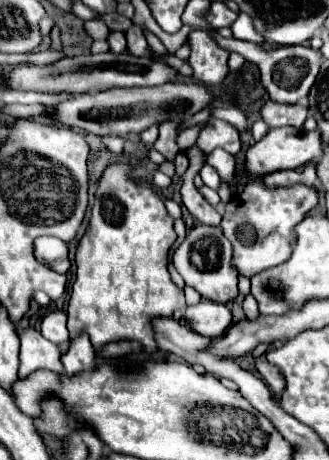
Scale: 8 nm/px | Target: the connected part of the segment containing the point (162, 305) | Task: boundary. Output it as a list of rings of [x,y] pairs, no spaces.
[[[116,162],[104,170],[98,182],[92,216],[74,254],[76,280],[72,284],[72,296],[66,312],[68,330],[70,330],[70,338],[86,330],[90,334],[94,348],[100,348],[102,344],[116,340],[136,340],[148,352],[154,352],[156,342],[152,336],[150,320],[158,314],[172,316],[176,308],[186,308],[186,302],[184,302],[184,292],[174,286],[166,270],[166,254],[176,240],[176,232],[172,230],[172,218],[168,216],[162,198],[150,188],[138,186],[130,178],[130,172],[132,172],[130,162]]]

